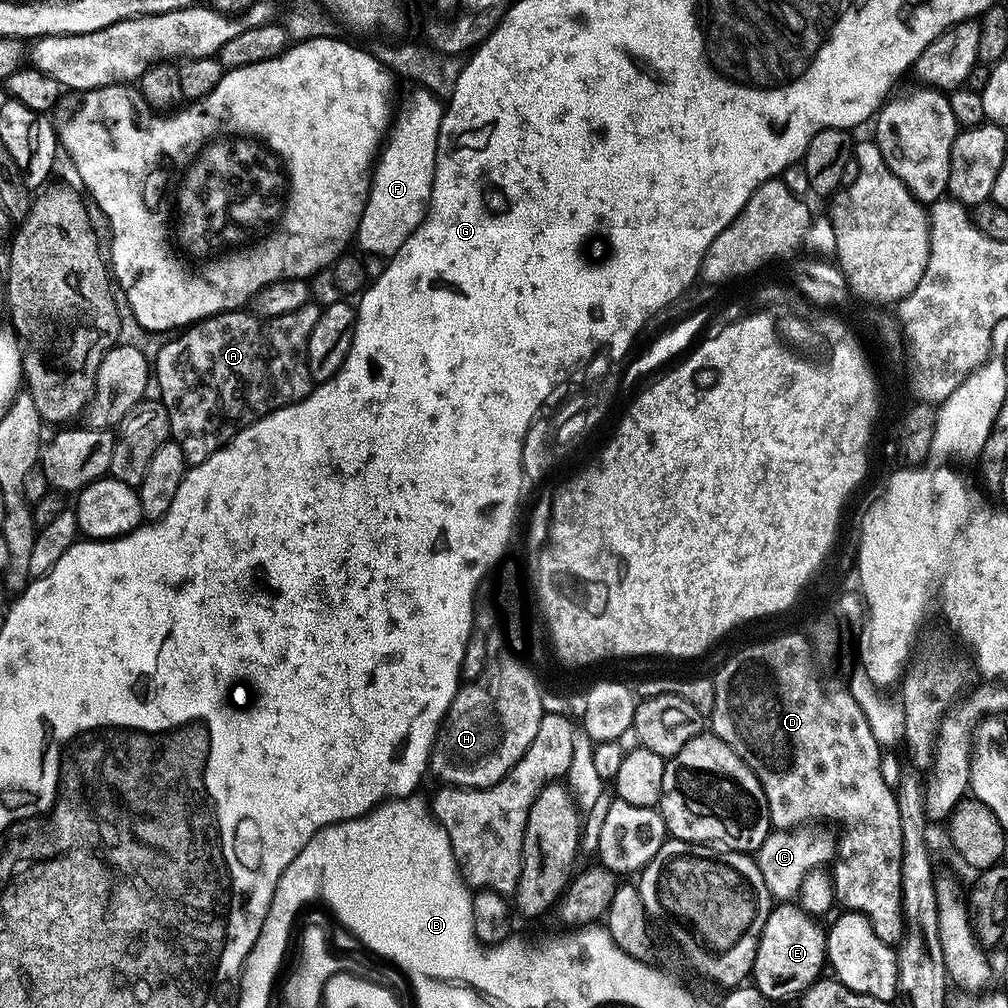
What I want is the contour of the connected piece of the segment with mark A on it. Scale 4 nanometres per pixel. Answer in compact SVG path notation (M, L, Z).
M309 302L298 306L298 310L290 310L290 314L270 316L267 318L261 318L248 310L220 312L216 316L208 316L204 320L198 320L195 324L188 325L179 334L168 338L173 338L173 340L163 341L159 345L157 356L154 359L154 379L158 382L158 386L161 387L159 399L166 406L168 431L171 439L184 451L185 461L189 465L201 464L206 458L210 458L210 454L214 454L224 444L229 444L234 438L234 434L238 434L246 426L258 422L258 418L262 418L266 414L270 414L279 408L296 404L299 400L305 400L312 392L314 381L308 369L308 343L310 342L310 330L314 330L314 322L318 322L321 311L321 305L318 306L315 302Z

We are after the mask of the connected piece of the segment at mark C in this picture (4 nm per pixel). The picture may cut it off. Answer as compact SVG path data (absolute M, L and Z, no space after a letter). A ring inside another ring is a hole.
M801 826L773 830L769 832L766 842L762 842L760 849L754 853L754 859L762 870L766 886L777 901L795 901L799 897L805 874L813 868L827 865L827 860L837 855L838 836L826 827L828 826Z

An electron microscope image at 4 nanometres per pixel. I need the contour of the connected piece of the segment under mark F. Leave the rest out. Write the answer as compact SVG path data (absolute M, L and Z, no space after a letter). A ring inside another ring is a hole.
M412 90L408 101L395 113L394 123L386 136L386 143L378 153L374 165L372 185L368 187L368 201L362 210L360 225L354 240L361 253L392 257L414 234L428 210L428 199L434 182L438 130L444 117L445 105L441 97L427 90Z

